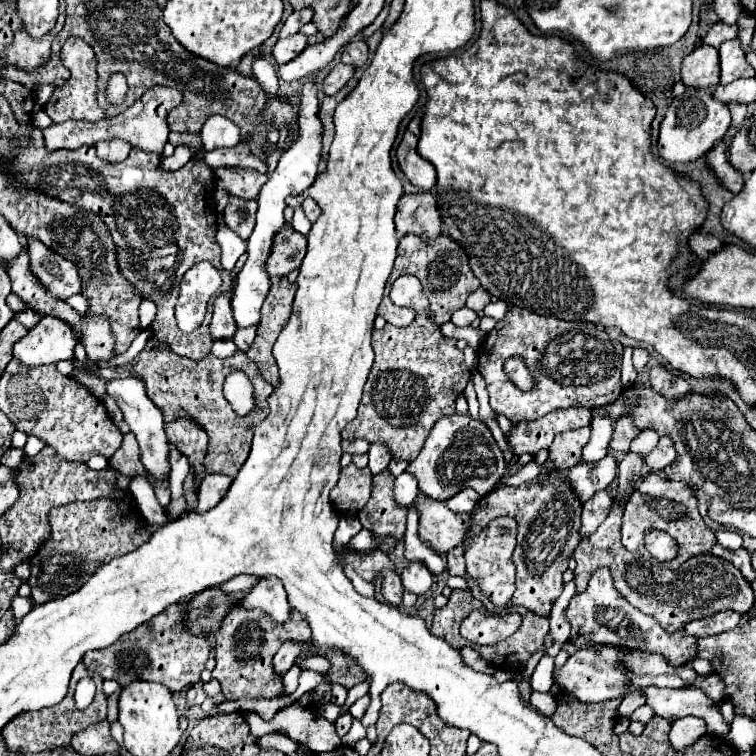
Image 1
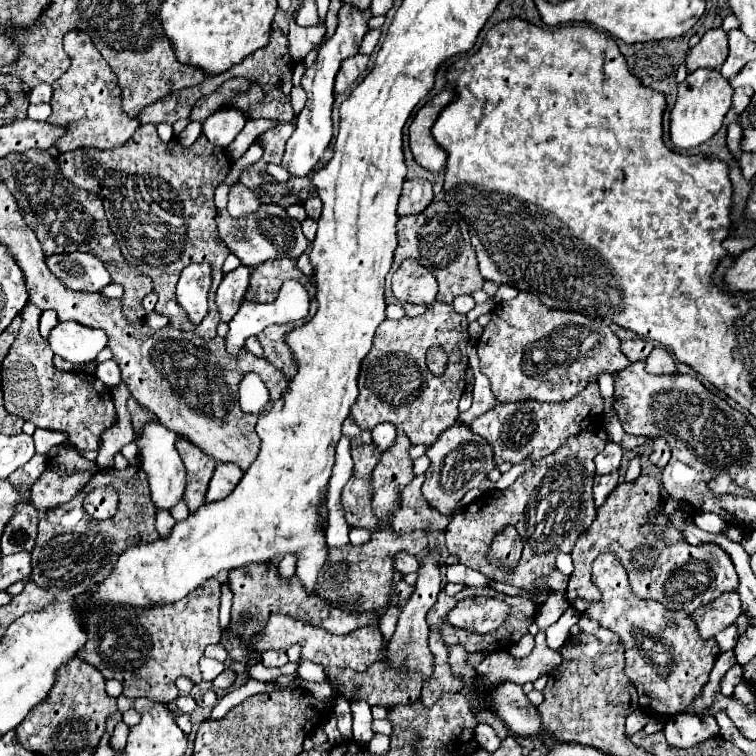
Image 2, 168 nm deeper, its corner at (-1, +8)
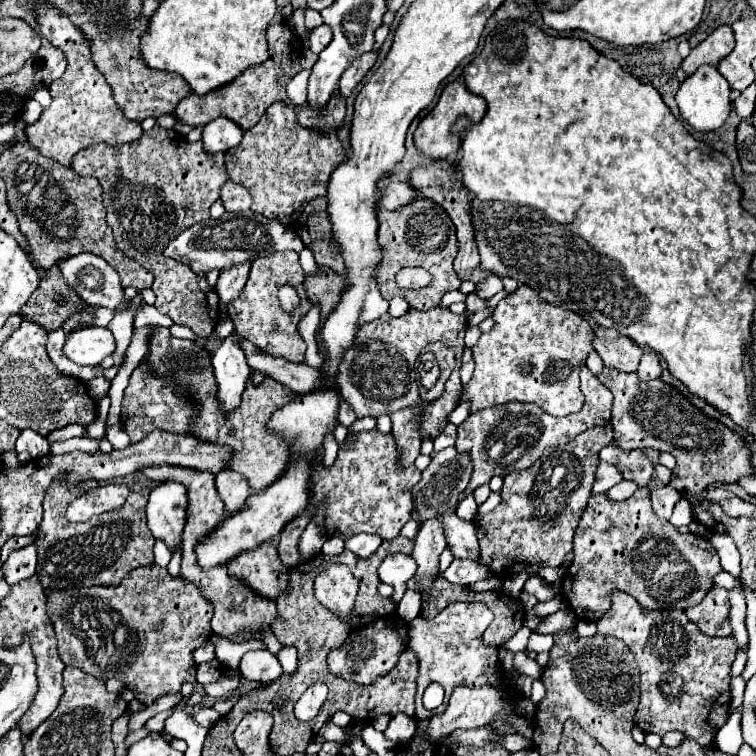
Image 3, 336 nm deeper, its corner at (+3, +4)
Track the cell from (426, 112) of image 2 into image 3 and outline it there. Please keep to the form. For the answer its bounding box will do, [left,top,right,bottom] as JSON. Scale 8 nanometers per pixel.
[415,80,487,160]

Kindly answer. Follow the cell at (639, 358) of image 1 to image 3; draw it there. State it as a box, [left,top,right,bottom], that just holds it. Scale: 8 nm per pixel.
[591,326,643,372]

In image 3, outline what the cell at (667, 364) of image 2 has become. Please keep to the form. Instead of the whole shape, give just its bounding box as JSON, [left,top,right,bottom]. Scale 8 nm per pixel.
[637,350,661,382]

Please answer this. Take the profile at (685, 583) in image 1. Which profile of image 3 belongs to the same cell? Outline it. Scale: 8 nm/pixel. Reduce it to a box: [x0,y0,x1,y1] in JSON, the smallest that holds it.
[561,490,721,622]

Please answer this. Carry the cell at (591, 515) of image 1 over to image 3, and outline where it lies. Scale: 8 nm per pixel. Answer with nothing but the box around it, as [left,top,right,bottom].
[593,462,623,494]

